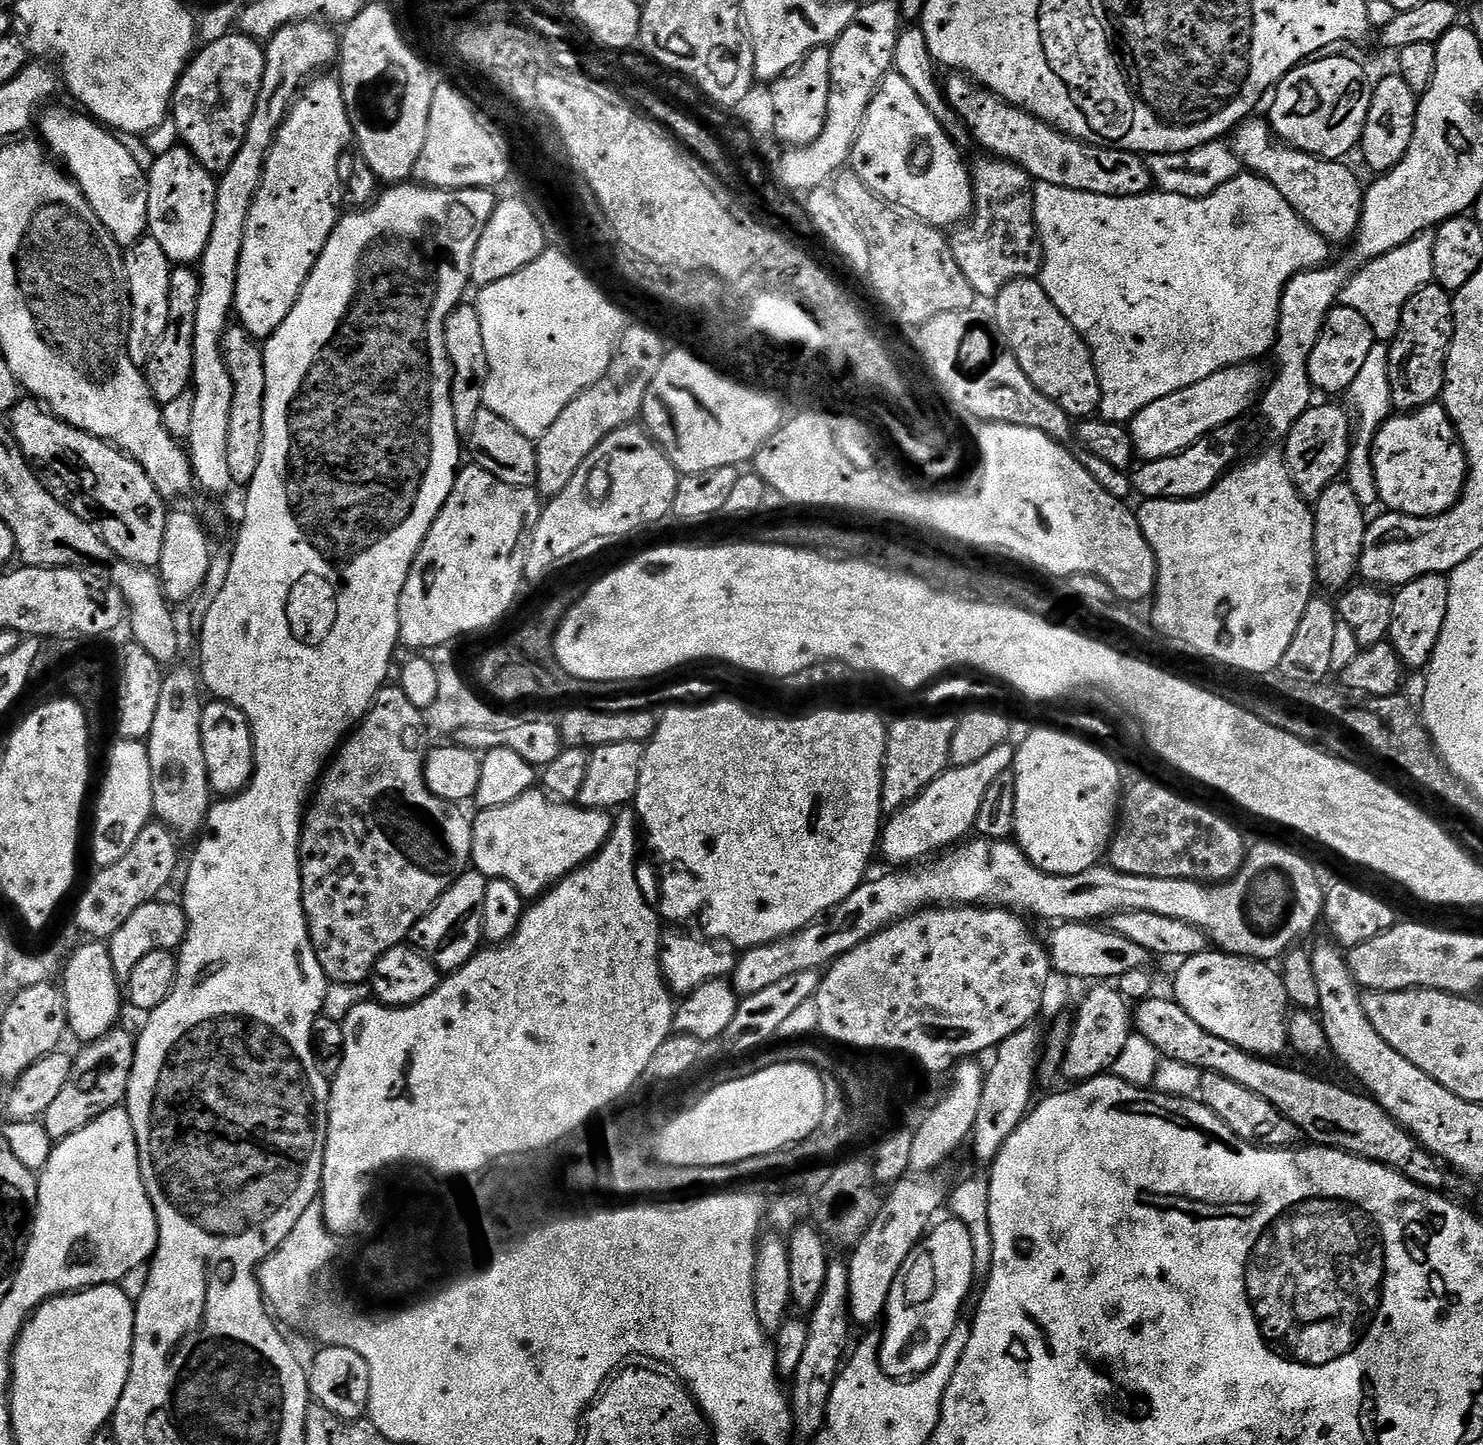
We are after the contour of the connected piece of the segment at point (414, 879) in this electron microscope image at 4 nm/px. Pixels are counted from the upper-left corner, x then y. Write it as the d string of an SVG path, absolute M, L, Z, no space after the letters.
M385 686L380 689L380 693L376 695L376 703L373 704L367 716L360 721L358 727L341 743L338 751L335 753L334 759L327 765L326 771L323 773L322 779L319 781L318 787L315 789L314 795L310 800L310 807L307 809L304 817L304 826L300 830L300 877L302 878L302 902L304 903L304 913L306 914L306 922L308 923L308 933L310 934L310 942L314 946L314 954L318 958L318 962L322 966L324 975L328 977L333 984L363 984L371 977L374 966L378 962L378 958L382 958L382 954L386 954L386 950L401 947L411 937L412 931L416 923L420 921L433 906L438 902L438 898L442 898L442 894L446 894L446 890L450 890L450 886L462 873L469 871L472 862L472 821L469 813L464 813L460 804L452 804L449 800L438 798L426 786L426 778L424 777L424 757L429 751L428 736L430 737L430 725L426 719L425 713L418 706L414 706L414 702L410 702L410 698L406 698L404 691L398 686Z

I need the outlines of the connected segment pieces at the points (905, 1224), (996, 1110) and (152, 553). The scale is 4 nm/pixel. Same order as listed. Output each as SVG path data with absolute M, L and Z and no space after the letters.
M912 1174L891 1185L890 1191L884 1196L884 1205L874 1218L870 1230L855 1248L851 1249L852 1260L847 1261L850 1270L850 1310L853 1325L872 1324L885 1315L887 1299L894 1278L906 1258L925 1237L926 1229L937 1219L936 1211L945 1204L950 1196L948 1184L940 1174Z
M1029 1026L1010 1034L995 1049L996 1057L992 1065L987 1065L984 1085L982 1086L982 1103L978 1106L978 1118L974 1118L974 1126L970 1137L970 1149L984 1166L991 1165L998 1158L1006 1138L1018 1130L1033 1107L1032 1091L1038 1085L1038 1069L1042 1048L1042 1032L1036 1026Z
M35 398L21 399L10 413L11 420L16 445L50 494L82 522L92 525L117 558L139 568L155 569L162 558L170 508L142 466L113 444L59 420Z

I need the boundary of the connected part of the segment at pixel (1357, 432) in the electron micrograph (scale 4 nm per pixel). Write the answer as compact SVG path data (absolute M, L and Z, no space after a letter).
M1377 346L1370 350L1370 354L1366 357L1366 363L1362 365L1358 378L1354 378L1354 382L1349 386L1346 396L1347 399L1352 399L1350 408L1354 413L1354 439L1346 469L1346 483L1350 486L1350 490L1354 490L1361 506L1365 510L1372 510L1372 507L1380 504L1378 482L1374 478L1374 466L1372 465L1374 438L1380 427L1390 419L1394 412L1390 394L1387 347Z

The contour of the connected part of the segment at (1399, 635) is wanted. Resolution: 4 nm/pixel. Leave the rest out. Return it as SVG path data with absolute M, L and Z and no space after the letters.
M1426 574L1414 582L1403 585L1392 596L1392 601L1394 602L1394 618L1390 618L1388 640L1392 644L1405 669L1427 669L1430 658L1434 654L1434 646L1438 646L1438 634L1442 634L1442 622L1446 622L1446 610L1450 606L1448 576L1444 574Z

